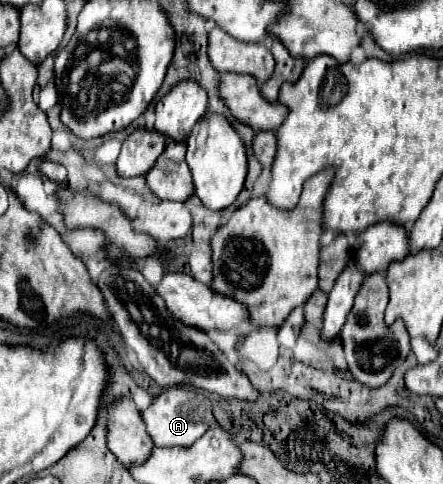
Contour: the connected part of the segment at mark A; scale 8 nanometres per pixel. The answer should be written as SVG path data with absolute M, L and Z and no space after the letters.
M188 387L164 389L154 399L154 403L142 411L142 419L156 447L190 447L216 421L212 413L212 403L202 393Z

